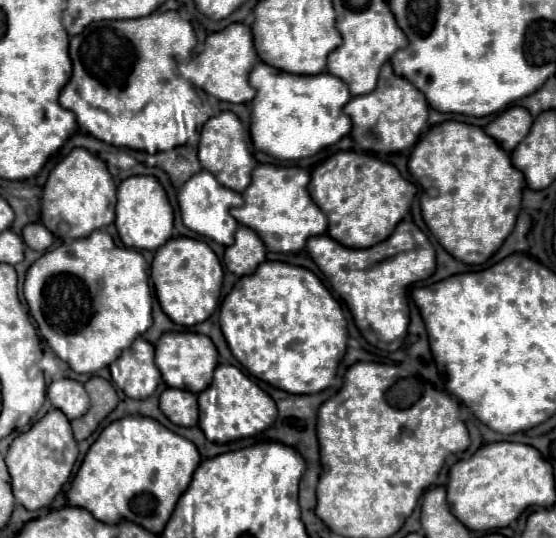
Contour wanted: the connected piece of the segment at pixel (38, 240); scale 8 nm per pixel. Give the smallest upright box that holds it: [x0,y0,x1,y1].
[23,223,53,251]

